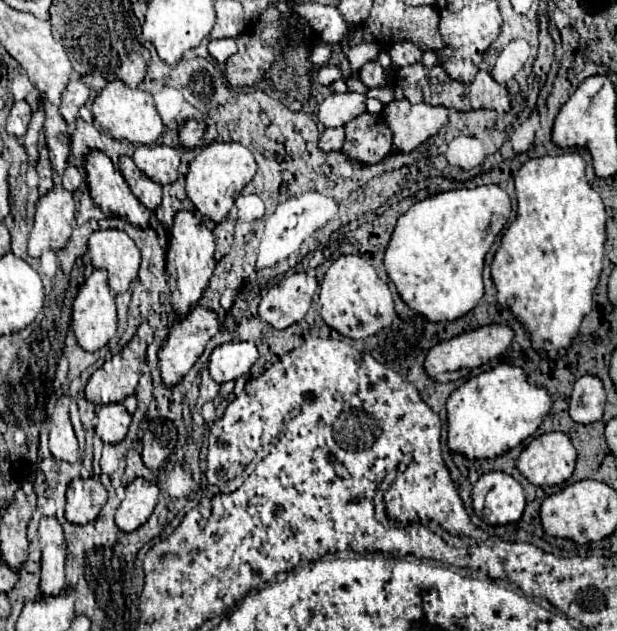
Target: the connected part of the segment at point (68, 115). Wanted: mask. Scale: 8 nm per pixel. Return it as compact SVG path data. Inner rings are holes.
M70 81L68 87L62 93L62 103L60 103L60 113L66 123L74 123L78 117L78 109L86 103L90 95L90 87L84 81Z

